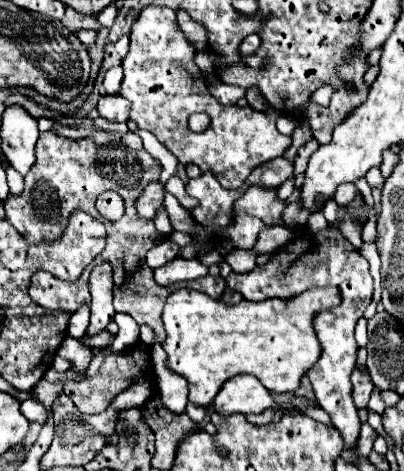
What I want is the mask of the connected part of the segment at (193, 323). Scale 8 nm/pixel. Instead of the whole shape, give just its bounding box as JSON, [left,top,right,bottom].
[162,288,338,406]

